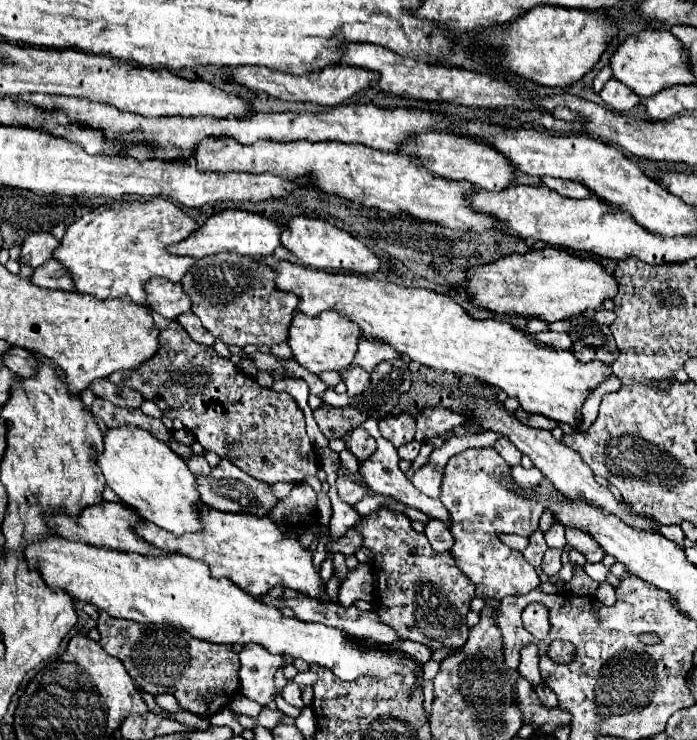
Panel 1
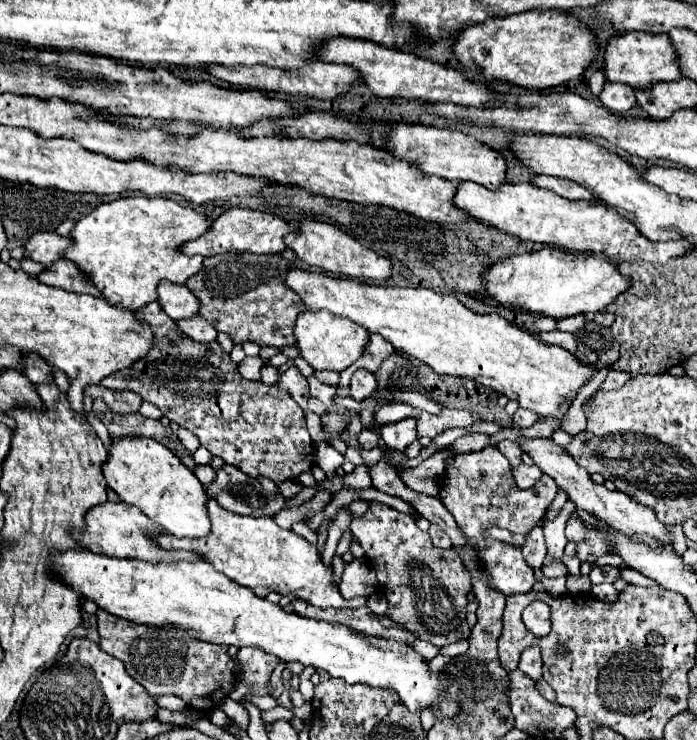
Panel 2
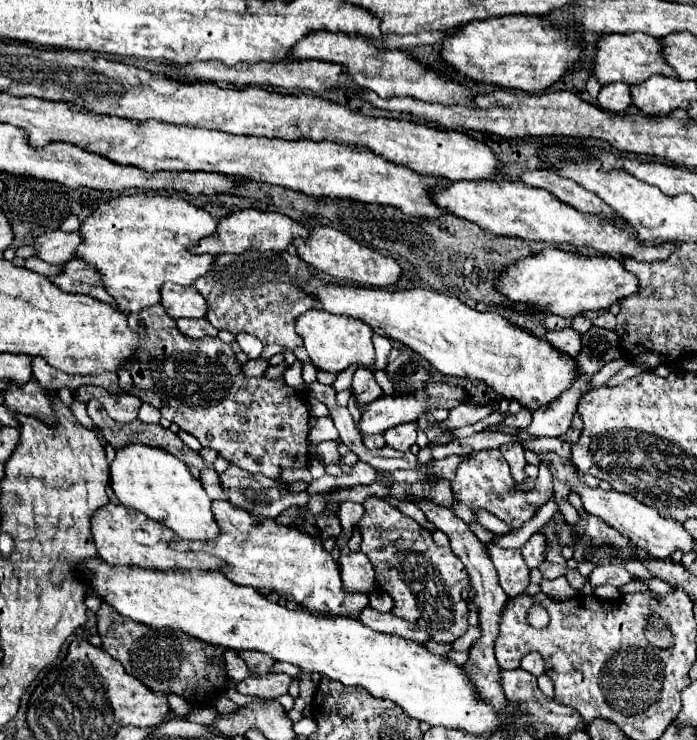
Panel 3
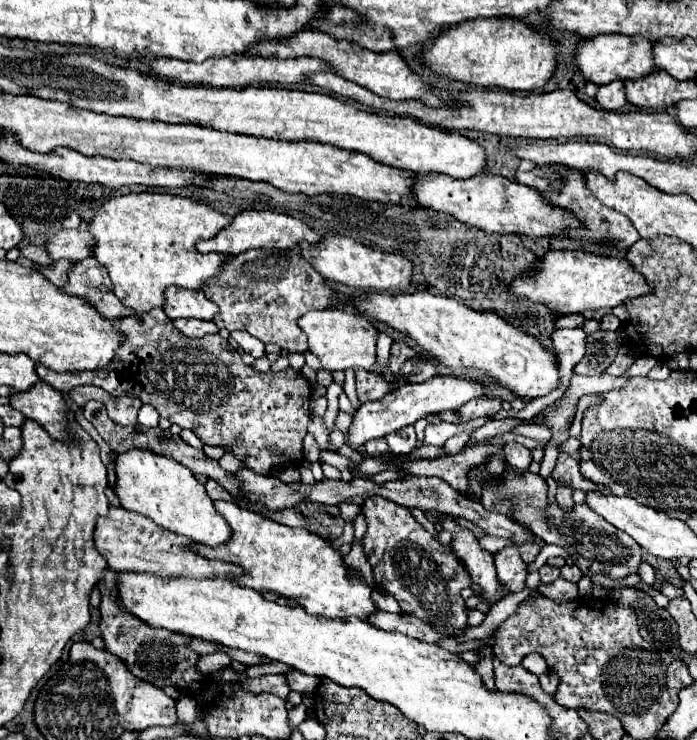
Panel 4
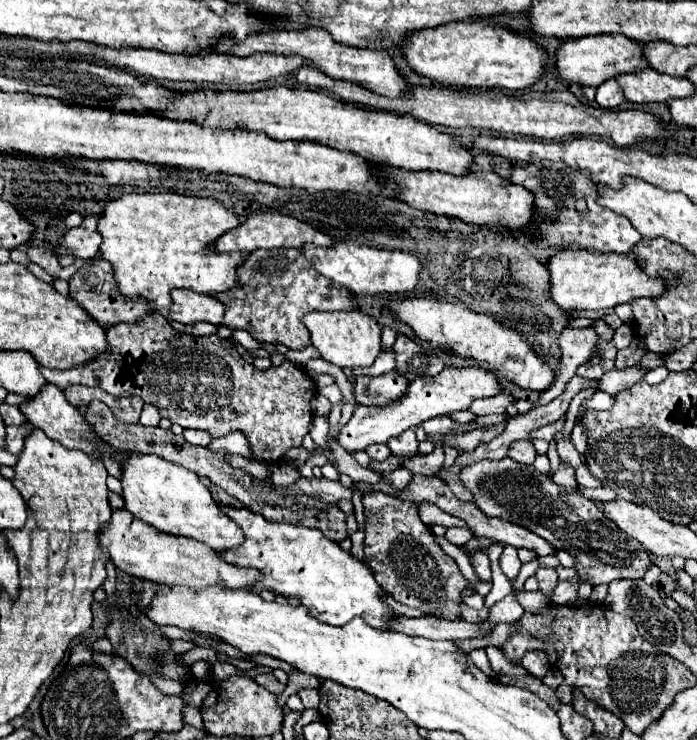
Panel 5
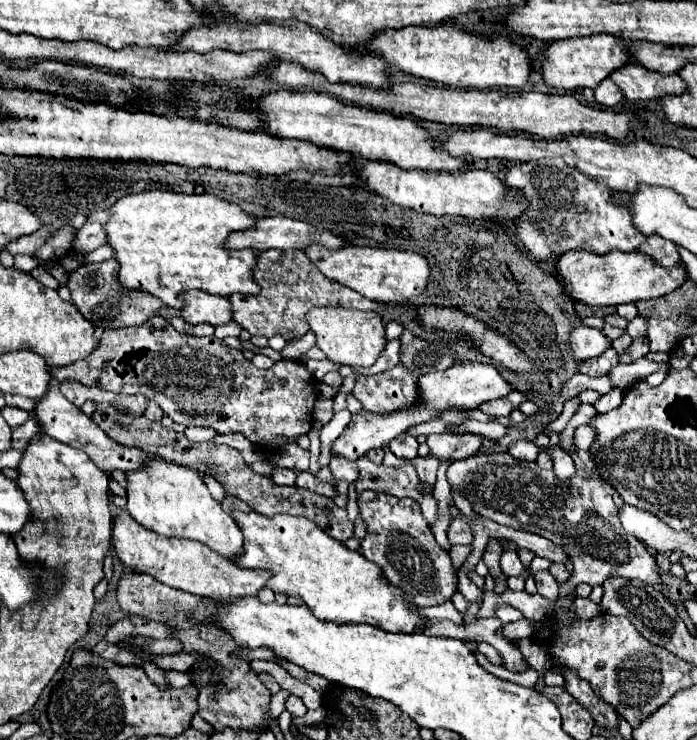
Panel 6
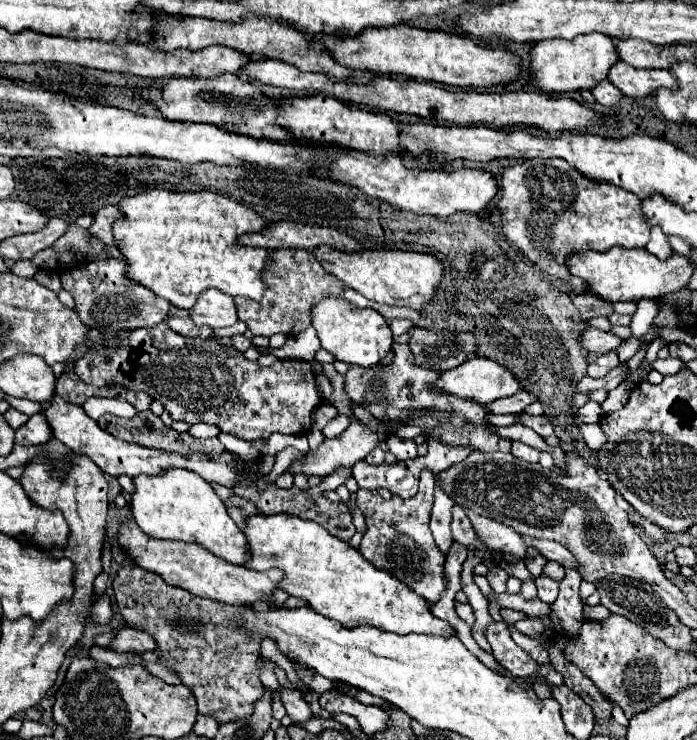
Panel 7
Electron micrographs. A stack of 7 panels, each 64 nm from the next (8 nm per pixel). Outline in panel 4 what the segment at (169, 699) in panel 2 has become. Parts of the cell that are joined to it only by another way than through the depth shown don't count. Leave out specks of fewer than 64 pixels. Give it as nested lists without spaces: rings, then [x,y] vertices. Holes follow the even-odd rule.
[[[182,696],[176,704],[176,710],[178,710],[178,716],[180,716],[180,722],[184,724],[192,724],[192,722],[198,722],[198,702],[194,698],[188,698],[188,696]]]

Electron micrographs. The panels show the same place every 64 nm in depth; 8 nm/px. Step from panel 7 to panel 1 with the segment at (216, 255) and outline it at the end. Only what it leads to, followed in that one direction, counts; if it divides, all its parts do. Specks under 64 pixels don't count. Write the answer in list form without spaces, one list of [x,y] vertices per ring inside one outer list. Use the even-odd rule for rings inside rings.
[[[168,198],[102,204],[68,226],[54,258],[72,272],[76,292],[88,292],[100,300],[128,296],[134,304],[146,306],[146,284],[154,276],[180,282],[194,266],[194,258],[172,256],[168,246],[186,240],[198,228],[200,224]]]

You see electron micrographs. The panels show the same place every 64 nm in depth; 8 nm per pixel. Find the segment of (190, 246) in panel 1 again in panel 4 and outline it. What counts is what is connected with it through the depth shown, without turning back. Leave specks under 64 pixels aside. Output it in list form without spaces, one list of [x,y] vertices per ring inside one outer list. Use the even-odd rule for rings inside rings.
[[[248,210],[248,212],[238,214],[232,220],[232,224],[228,224],[228,228],[218,232],[218,236],[214,236],[212,240],[200,242],[198,250],[200,252],[220,252],[220,254],[242,254],[252,248],[282,248],[282,250],[286,250],[286,248],[298,246],[304,240],[310,244],[318,244],[322,240],[322,234],[314,232],[304,222],[300,222],[288,214],[278,214],[272,210],[266,210],[266,212]]]

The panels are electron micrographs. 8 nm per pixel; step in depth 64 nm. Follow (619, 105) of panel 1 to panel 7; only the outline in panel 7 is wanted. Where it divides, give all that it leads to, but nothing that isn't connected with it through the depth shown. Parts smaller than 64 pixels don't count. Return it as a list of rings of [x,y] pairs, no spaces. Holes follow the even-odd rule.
[[[602,80],[602,82],[592,90],[592,94],[594,94],[596,102],[602,104],[602,106],[614,106],[614,104],[618,104],[618,100],[622,98],[622,92],[620,92],[616,86],[612,86],[608,80]]]

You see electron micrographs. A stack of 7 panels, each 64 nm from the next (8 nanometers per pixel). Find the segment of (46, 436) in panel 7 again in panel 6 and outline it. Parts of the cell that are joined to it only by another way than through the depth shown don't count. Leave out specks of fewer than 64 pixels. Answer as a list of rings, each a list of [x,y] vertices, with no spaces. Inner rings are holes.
[[[30,418],[26,424],[18,426],[12,430],[12,448],[28,448],[28,444],[38,436],[42,434],[42,426],[36,418]]]

